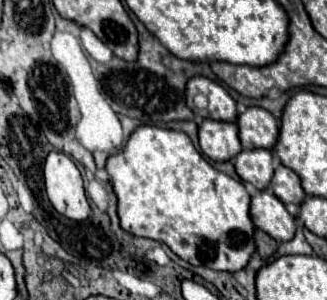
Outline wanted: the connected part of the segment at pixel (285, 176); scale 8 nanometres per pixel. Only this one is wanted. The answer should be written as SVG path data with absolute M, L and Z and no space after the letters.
M278 166L272 182L270 182L270 190L286 204L286 202L294 202L300 204L306 194L302 194L302 186L300 186L300 178L294 170L286 168L286 166Z

